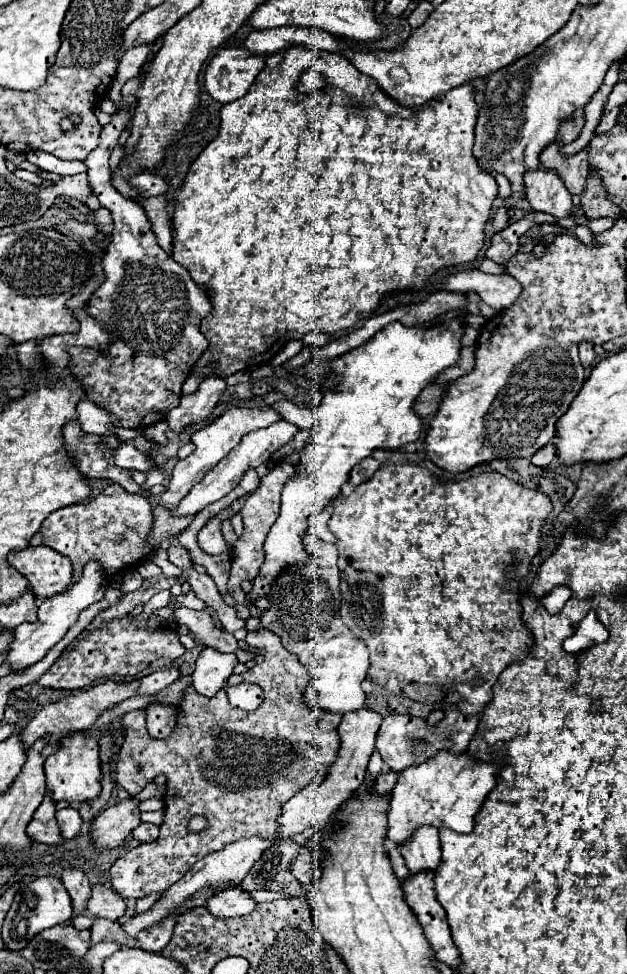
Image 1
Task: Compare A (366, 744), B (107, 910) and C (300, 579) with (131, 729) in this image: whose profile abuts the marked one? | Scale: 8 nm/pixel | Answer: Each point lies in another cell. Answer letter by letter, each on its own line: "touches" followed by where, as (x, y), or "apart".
A: touches (312, 780)
B: touches (117, 892)
C: touches (305, 666)

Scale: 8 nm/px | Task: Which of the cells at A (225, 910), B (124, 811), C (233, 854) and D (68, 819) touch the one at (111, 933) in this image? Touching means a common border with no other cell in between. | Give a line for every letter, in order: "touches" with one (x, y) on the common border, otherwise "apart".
A: apart
B: apart
C: touches (125, 933)
D: apart

